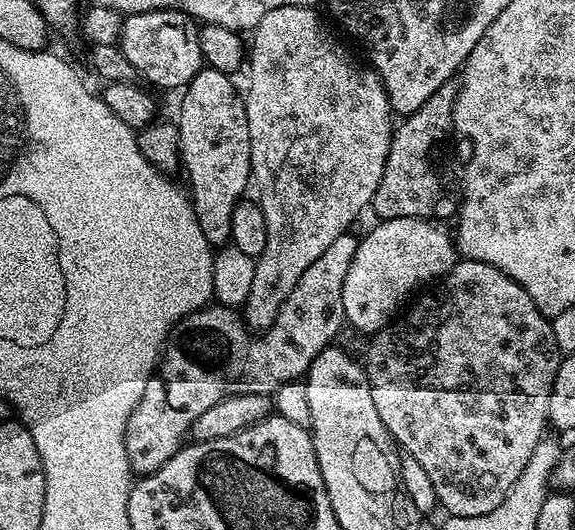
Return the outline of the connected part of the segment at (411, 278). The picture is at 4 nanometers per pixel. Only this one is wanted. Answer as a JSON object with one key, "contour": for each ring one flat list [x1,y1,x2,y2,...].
{"contour":[[429,218,382,220,374,223,374,228,365,237,362,235,358,239,355,258,351,258,351,270,347,270,347,278,343,278,343,310,348,327,358,328,366,334,379,331,398,315,399,309,418,291,416,288,420,284,428,285,430,282,436,282,453,269,453,265,459,259,454,237,450,233,448,236,439,225,432,224,433,222]]}

